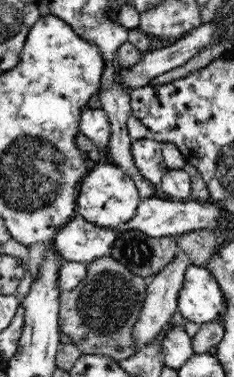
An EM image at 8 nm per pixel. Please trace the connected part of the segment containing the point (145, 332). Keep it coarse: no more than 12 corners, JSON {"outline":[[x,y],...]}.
{"outline":[[175,257],[146,287],[131,335],[151,343],[177,313],[190,265]]}

